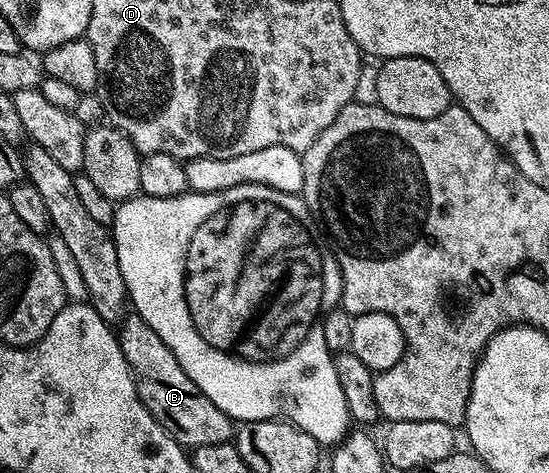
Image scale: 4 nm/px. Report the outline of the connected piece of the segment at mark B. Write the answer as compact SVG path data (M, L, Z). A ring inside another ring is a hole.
M134 314L124 316L118 325L117 335L121 354L125 354L125 362L129 362L129 370L135 379L139 401L147 407L149 414L153 414L153 418L176 442L183 445L184 449L194 450L201 446L226 444L232 439L233 421L231 417L217 410L217 406L213 406L213 402L209 402L209 398L205 398L205 394L197 390L197 382L193 382L193 378L189 378L185 370L181 370L181 362L173 358L173 350L169 350L169 346L165 346L165 342L157 338L155 331L140 316Z

